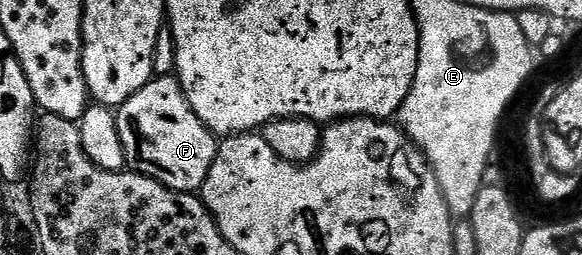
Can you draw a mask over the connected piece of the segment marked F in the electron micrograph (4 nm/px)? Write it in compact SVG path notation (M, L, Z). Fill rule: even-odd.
M151 83L136 91L124 106L124 112L134 117L138 153L146 157L148 164L155 165L153 176L169 189L176 193L194 193L201 185L203 188L207 184L210 169L220 153L219 142L218 145L214 142L217 140L209 126L187 107L188 102L181 92L161 93L156 85Z

